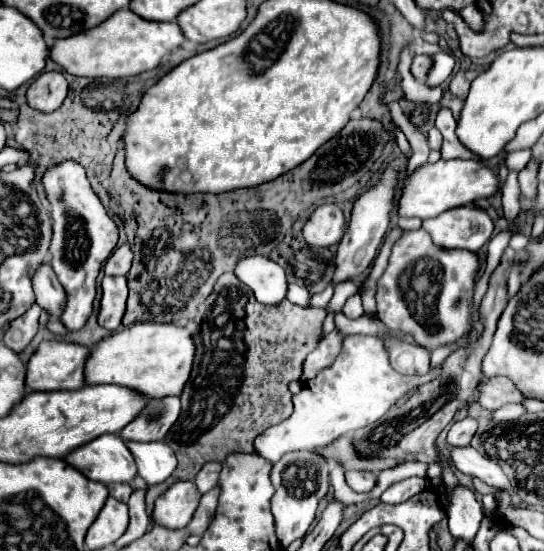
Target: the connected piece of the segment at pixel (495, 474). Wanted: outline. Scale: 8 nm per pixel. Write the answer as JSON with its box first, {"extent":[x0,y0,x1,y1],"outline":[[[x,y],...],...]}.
{"extent":[451,446,513,490],"outline":[[[467,446],[467,448],[453,448],[451,450],[451,464],[457,470],[461,470],[463,474],[475,476],[475,478],[483,480],[489,486],[503,488],[503,490],[509,490],[513,486],[513,484],[509,484],[509,478],[505,476],[503,468],[497,466],[495,460],[489,460],[489,458],[481,456],[471,446]]]}

